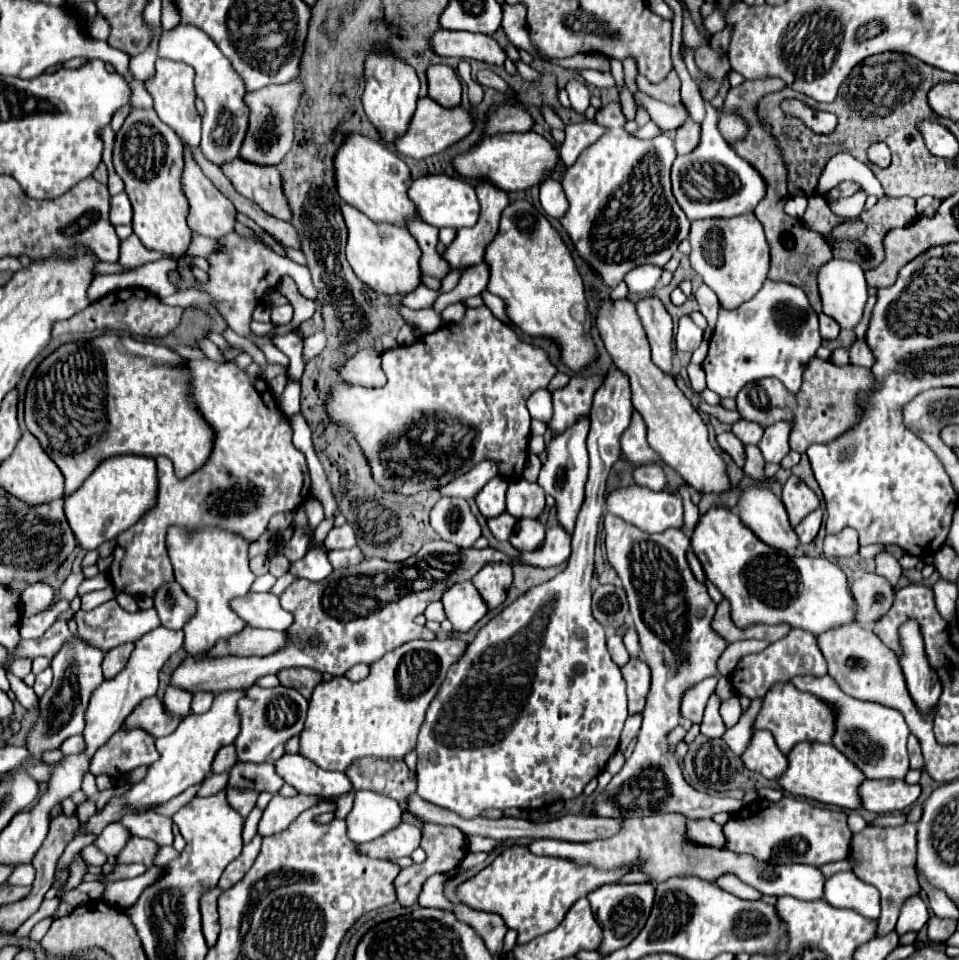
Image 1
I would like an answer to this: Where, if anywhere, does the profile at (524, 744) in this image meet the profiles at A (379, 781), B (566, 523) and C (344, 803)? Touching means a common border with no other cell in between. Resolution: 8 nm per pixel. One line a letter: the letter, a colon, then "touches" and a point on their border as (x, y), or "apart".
A: touches (417, 781)
B: touches (587, 477)
C: apart

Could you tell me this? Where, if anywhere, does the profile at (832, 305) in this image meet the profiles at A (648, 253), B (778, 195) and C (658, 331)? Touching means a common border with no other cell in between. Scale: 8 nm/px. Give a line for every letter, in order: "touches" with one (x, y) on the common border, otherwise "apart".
A: apart
B: touches (817, 283)
C: apart

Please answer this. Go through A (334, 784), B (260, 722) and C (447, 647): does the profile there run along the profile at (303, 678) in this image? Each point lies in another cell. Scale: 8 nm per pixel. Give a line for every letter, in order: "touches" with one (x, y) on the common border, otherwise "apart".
A: apart
B: touches (295, 690)
C: touches (313, 690)

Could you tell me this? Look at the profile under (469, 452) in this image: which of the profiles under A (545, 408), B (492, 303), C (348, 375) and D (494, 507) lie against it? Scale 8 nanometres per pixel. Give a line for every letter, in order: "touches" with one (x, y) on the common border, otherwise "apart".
A: touches (528, 398)
B: touches (495, 316)
C: touches (370, 386)
D: touches (505, 476)

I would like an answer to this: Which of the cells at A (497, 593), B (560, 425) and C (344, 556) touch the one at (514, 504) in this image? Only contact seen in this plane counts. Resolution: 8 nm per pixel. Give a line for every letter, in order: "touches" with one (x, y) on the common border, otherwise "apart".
A: apart
B: apart
C: apart

